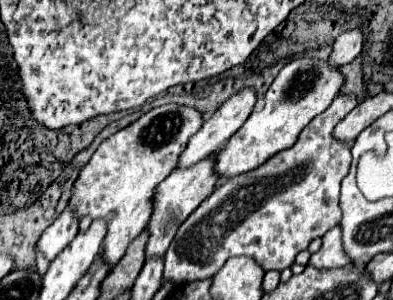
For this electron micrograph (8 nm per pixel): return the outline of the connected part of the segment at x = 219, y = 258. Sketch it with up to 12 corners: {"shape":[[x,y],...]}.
{"shape":[[337,96],[297,144],[219,184],[163,278],[233,256],[285,270],[341,220],[351,146]]}

